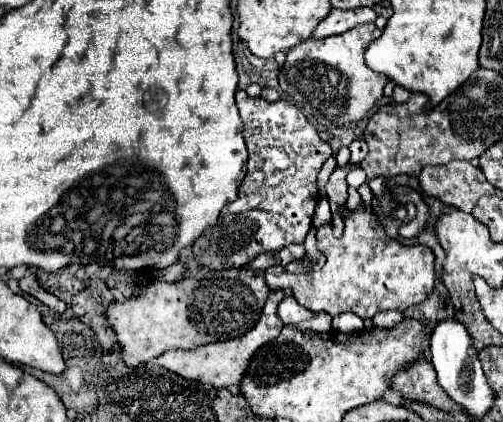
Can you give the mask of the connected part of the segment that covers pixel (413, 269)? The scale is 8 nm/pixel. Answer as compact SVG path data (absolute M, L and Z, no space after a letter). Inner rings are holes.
M366 210L346 214L344 238L330 238L330 224L324 224L316 232L318 250L326 256L326 264L320 270L308 270L304 274L290 274L280 264L270 266L264 272L270 290L290 288L298 304L312 312L328 312L330 316L354 312L360 318L372 318L382 310L406 310L424 302L434 290L432 250L428 246L404 246L392 240L378 220L370 220Z

